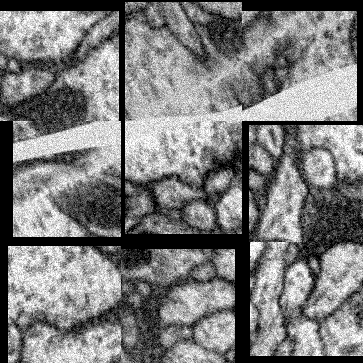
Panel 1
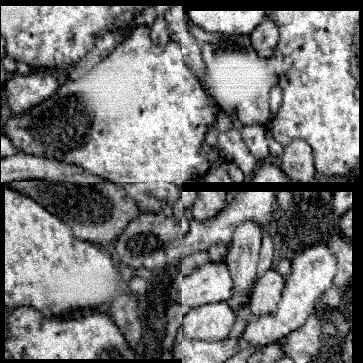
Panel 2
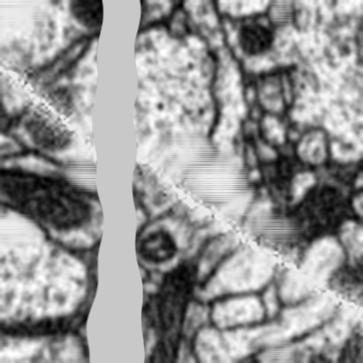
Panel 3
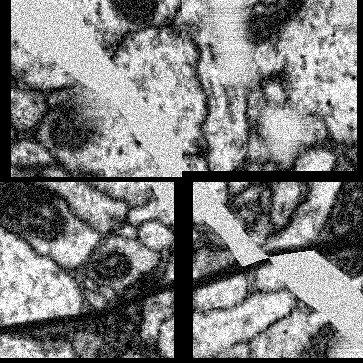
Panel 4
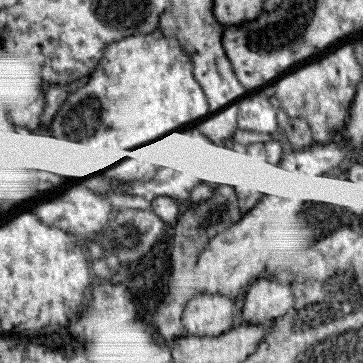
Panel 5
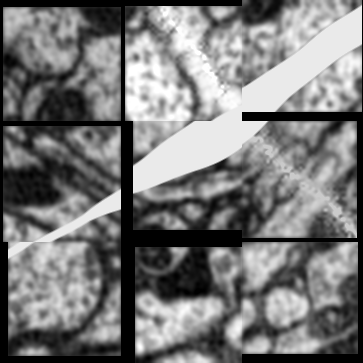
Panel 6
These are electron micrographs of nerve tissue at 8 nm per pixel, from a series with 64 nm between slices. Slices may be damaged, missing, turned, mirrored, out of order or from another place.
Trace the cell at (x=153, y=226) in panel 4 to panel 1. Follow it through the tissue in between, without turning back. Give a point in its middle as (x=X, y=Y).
(x=201, y=216)

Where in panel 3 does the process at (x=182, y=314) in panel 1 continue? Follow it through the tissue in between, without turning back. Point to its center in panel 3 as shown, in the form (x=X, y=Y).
(x=251, y=268)

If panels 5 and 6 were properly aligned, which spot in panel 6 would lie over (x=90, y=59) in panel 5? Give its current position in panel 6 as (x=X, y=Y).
(x=76, y=53)

